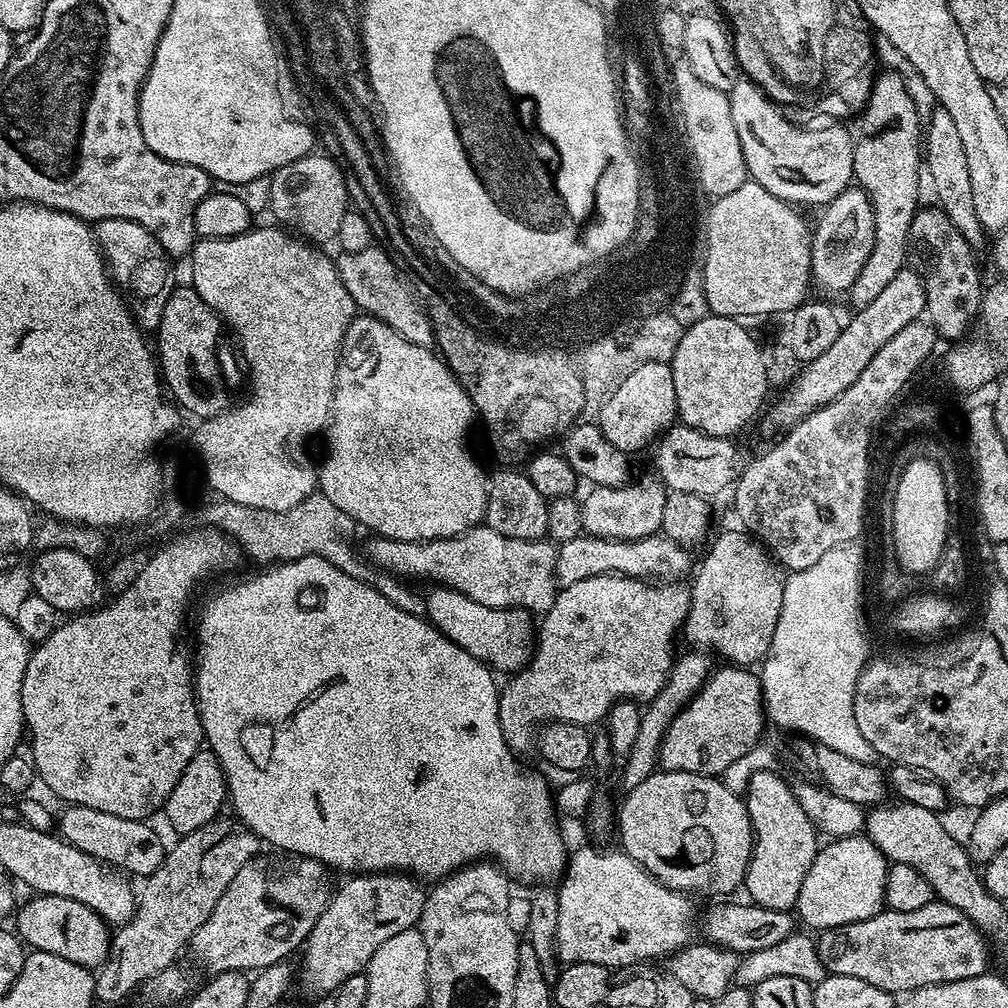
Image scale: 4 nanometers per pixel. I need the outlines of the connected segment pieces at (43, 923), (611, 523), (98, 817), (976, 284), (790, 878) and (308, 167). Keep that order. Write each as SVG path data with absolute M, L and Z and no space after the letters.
M39 894L31 898L33 900L28 900L25 904L23 901L14 912L14 928L20 940L35 951L58 954L58 958L66 958L66 962L78 962L78 966L83 968L99 969L108 956L109 924L97 912L92 912L90 906L74 902L74 898Z
M652 478L649 484L629 482L621 488L593 487L591 491L585 500L579 501L580 527L587 535L607 540L640 540L643 536L655 536L661 531L666 489L659 479Z
M77 804L65 807L63 810L65 812L59 813L58 816L58 832L70 846L90 854L104 864L112 865L113 868L125 874L131 874L133 877L136 875L140 876L139 878L147 878L150 874L154 874L154 870L158 870L158 866L162 866L166 844L160 841L160 836L151 828L151 823L130 818L118 818L118 814L106 814L102 810L90 810L86 806Z
M939 206L932 208L921 207L910 222L907 259L911 267L919 274L924 282L924 307L927 319L936 330L937 337L948 339L948 342L956 342L971 329L977 312L980 310L980 300L983 298L986 288L980 285L980 272L976 269L977 255L971 246L958 234L954 222L946 218L946 214Z
M756 772L748 783L746 803L752 823L752 857L742 888L748 891L747 899L751 903L779 912L792 912L798 890L802 890L802 882L806 882L806 870L810 870L818 851L818 829L806 810L802 810L793 785L788 785L775 772Z
M309 154L298 158L272 173L268 208L281 220L277 220L281 225L295 230L305 241L332 242L338 234L338 225L350 210L344 181L345 169L327 154L316 155Z

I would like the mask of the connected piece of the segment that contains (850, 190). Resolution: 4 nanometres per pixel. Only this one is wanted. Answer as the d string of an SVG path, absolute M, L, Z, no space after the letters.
M849 186L837 198L832 199L828 205L825 205L821 212L823 212L822 216L817 226L815 224L812 230L811 272L813 283L828 292L845 293L857 280L860 270L864 268L868 256L872 253L875 226L872 204L863 188Z

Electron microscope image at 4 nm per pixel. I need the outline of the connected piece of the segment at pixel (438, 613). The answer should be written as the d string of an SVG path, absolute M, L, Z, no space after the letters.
M436 586L431 590L427 619L450 642L462 646L497 673L515 674L528 663L534 651L533 613L524 608L482 606L482 602L474 602L474 598L466 598L466 594L458 594L453 588Z

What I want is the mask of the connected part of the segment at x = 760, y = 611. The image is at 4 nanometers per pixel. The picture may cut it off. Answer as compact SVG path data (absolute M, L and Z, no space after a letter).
M737 529L720 533L703 558L694 582L690 584L691 606L684 620L682 636L691 647L718 652L733 665L751 667L763 661L768 654L777 628L778 615L781 613L782 595L788 574L784 566L777 563L775 557L751 533Z

